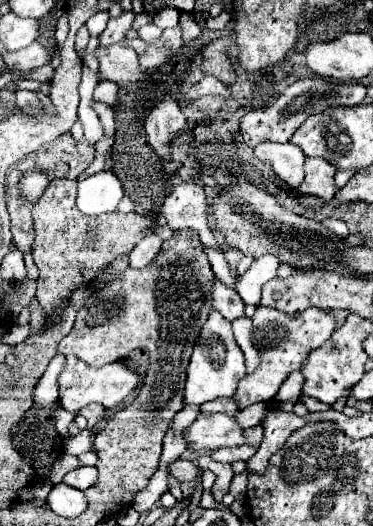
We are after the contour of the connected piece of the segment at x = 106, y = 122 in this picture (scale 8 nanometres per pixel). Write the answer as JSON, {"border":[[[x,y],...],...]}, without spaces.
{"border":[[[94,102],[92,108],[94,108],[94,110],[98,112],[98,116],[100,116],[100,122],[102,122],[102,126],[104,126],[104,134],[110,136],[110,134],[114,132],[114,112],[112,112],[108,106],[98,104],[98,102]]]}

